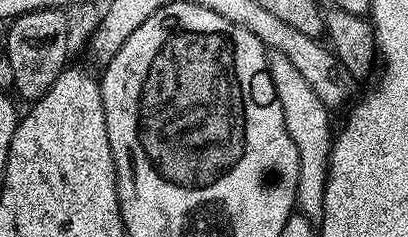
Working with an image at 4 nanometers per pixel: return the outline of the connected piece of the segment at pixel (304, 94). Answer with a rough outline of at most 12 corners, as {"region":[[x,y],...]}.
{"region":[[282,53],[269,74],[299,151],[298,210],[320,218],[329,110]]}

